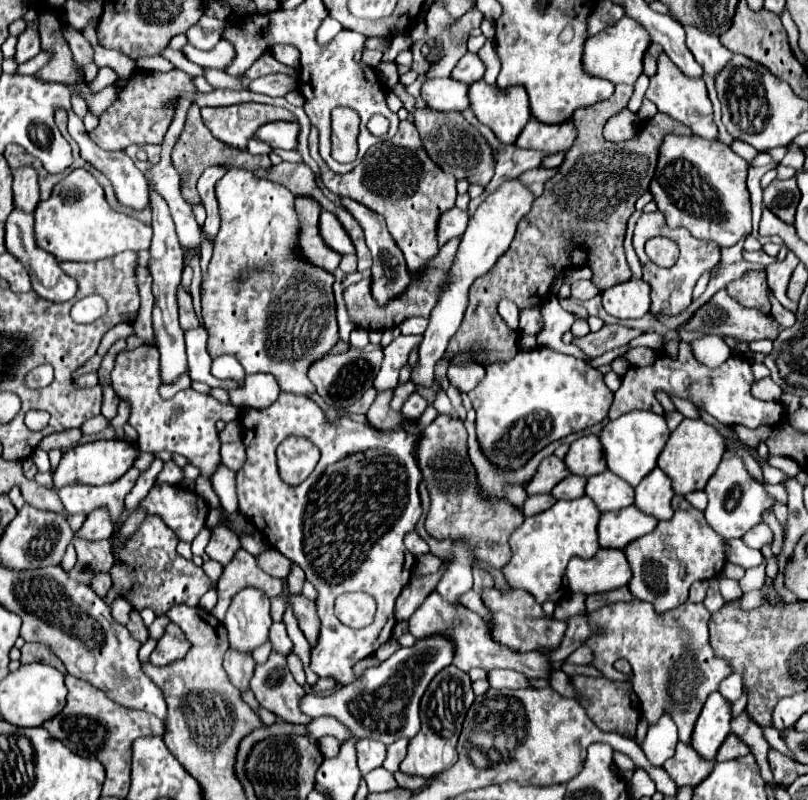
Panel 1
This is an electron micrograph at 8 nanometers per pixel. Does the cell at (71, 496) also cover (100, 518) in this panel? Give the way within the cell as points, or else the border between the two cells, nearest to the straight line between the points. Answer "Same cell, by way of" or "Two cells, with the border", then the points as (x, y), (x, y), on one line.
Two cells, with the border (87, 514), (90, 514), (92, 511), (95, 511), (98, 507), (107, 507), (110, 510), (110, 517), (114, 522)

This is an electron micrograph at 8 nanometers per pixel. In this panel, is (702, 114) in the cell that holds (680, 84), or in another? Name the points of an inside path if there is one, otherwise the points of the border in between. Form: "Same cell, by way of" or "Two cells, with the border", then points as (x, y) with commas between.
Same cell, by way of (694, 96)

